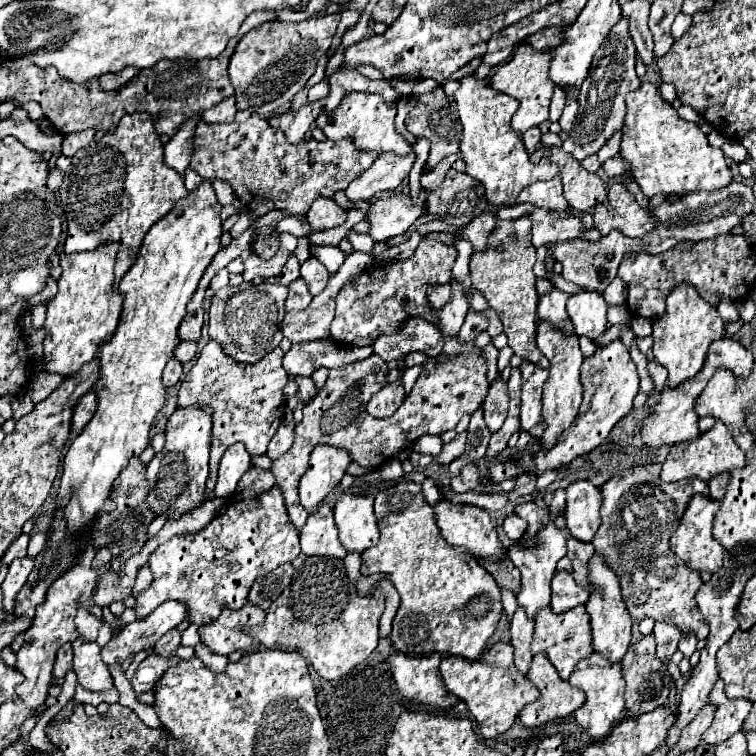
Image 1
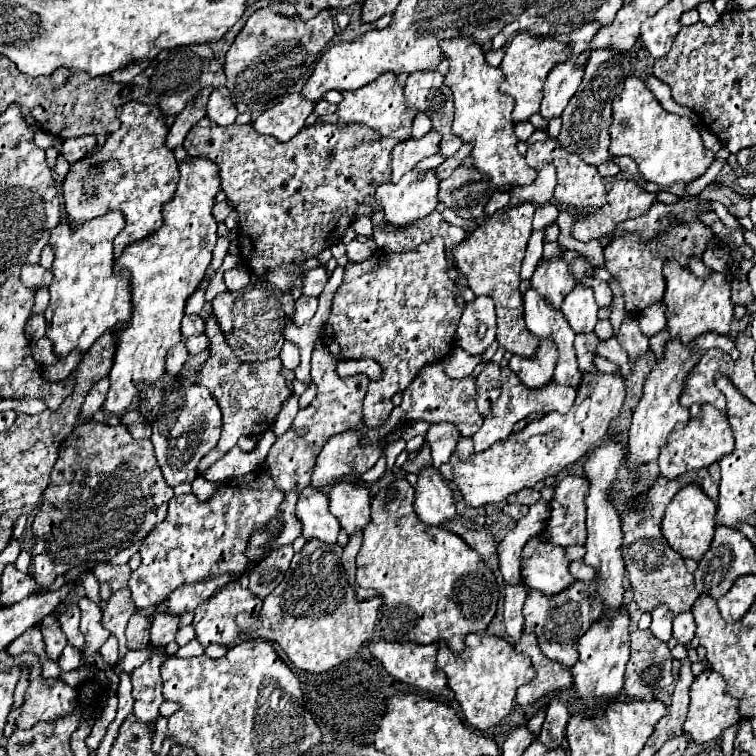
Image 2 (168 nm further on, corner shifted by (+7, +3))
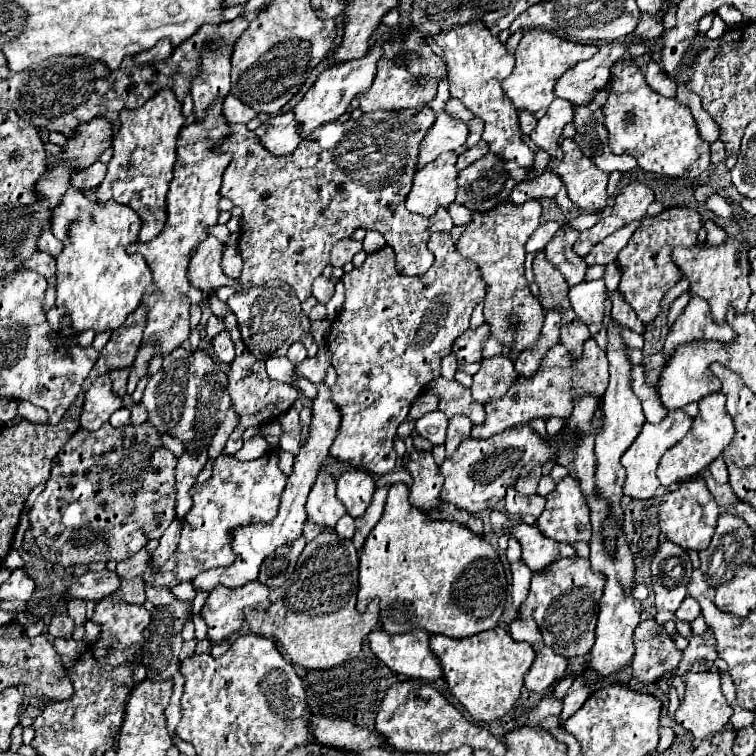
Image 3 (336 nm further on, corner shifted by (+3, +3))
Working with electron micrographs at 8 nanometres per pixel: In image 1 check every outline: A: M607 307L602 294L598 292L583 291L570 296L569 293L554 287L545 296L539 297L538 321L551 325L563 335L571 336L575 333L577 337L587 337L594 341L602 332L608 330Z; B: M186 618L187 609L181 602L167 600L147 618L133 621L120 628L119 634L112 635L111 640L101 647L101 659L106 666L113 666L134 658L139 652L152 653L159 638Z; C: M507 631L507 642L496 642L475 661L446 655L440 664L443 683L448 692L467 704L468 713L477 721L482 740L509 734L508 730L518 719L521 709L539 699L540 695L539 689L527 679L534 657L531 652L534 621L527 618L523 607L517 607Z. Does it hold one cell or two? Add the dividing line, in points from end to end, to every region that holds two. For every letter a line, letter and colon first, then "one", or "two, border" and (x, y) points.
A: two, border (570, 296), (565, 303), (565, 309), (574, 332)
B: one
C: two, border (508, 640), (513, 649), (514, 665), (526, 675)

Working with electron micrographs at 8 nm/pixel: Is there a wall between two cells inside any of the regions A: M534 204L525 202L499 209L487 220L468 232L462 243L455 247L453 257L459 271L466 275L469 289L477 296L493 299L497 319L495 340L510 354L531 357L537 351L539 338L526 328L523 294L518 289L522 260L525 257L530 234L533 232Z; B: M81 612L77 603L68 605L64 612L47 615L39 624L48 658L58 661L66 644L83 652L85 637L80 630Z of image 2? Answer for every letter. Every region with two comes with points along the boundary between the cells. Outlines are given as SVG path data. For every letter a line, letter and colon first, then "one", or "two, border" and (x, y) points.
A: one
B: two, border (57, 614), (60, 628), (68, 642)

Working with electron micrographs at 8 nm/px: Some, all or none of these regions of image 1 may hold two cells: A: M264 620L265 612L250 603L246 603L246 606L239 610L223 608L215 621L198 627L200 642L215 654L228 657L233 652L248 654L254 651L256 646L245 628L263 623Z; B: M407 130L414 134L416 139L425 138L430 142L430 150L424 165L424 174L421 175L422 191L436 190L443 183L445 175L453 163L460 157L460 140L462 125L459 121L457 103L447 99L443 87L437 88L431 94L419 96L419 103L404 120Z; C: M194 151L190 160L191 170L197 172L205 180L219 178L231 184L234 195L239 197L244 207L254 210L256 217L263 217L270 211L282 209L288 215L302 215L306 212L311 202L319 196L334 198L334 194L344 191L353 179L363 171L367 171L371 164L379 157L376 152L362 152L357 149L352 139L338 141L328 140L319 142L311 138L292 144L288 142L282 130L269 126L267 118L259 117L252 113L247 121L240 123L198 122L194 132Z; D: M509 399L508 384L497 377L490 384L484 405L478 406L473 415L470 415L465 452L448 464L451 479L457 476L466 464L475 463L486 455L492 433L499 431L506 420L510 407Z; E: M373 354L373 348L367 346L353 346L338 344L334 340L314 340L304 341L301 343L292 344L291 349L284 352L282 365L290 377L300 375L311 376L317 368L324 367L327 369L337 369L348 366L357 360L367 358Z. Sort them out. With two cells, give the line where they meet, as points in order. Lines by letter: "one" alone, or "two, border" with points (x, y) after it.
A: one
B: two, border (458, 154), (445, 155), (430, 170), (425, 170)
C: one
D: two, border (484, 405), (484, 424), (492, 432)
E: one

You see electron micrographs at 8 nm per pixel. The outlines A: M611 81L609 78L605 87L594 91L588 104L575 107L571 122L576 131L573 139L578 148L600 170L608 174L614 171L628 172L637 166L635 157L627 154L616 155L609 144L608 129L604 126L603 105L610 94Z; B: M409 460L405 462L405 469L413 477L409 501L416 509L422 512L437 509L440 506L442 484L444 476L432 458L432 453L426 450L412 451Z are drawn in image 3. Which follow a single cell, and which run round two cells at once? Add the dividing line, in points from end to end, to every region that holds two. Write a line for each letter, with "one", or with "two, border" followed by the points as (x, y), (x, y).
A: one
B: one

